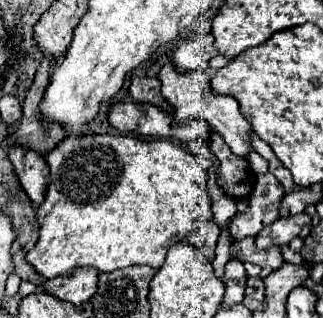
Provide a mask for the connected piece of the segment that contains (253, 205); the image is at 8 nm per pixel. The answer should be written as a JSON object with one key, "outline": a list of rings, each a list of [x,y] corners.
{"outline":[[[271,172],[257,176],[257,184],[249,196],[247,210],[243,214],[237,214],[229,224],[231,238],[243,240],[249,236],[257,236],[265,226],[273,224],[279,218],[283,196],[285,190]]]}

